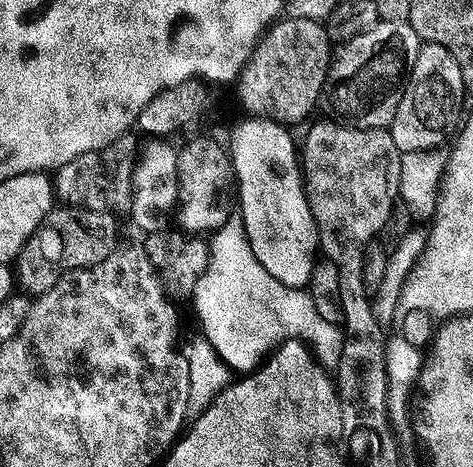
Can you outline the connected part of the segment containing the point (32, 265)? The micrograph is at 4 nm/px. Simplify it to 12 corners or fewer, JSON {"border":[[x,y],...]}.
{"border":[[55,206],[24,242],[16,284],[37,298],[119,247],[115,213]]}

